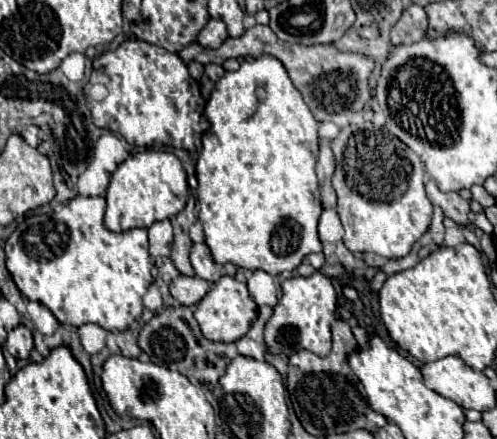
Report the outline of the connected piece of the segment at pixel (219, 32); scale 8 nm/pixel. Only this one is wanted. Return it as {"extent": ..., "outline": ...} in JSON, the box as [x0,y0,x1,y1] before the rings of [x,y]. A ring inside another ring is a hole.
{"extent":[196,19,228,49],"outline":[[[210,19],[204,29],[198,33],[196,41],[202,45],[202,47],[208,47],[208,49],[218,49],[224,39],[228,37],[226,33],[226,25],[220,21],[220,19]]]}

